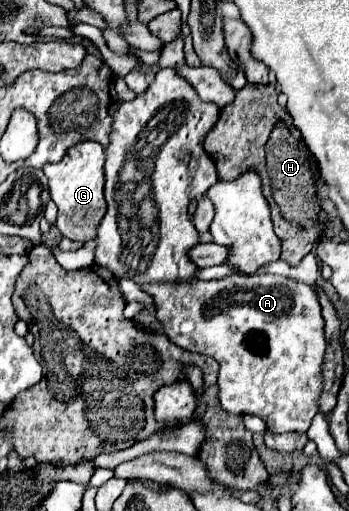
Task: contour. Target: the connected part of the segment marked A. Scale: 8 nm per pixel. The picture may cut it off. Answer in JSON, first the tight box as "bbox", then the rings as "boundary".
{"bbox":[144,274,326,432],"boundary":[[[234,274],[224,280],[208,280],[208,282],[198,282],[198,284],[156,284],[156,288],[144,288],[144,292],[152,294],[158,308],[160,316],[158,320],[166,328],[166,336],[180,348],[198,352],[204,356],[212,356],[220,362],[220,374],[218,374],[218,384],[220,384],[220,404],[224,404],[226,412],[230,414],[256,414],[264,418],[268,424],[268,432],[306,432],[312,424],[314,414],[318,412],[318,398],[324,388],[324,352],[326,352],[326,338],[324,338],[324,320],[320,314],[320,302],[316,298],[316,292],[312,286],[304,282],[296,282],[292,278],[276,276],[276,274],[262,274],[262,276],[250,276],[250,274]]]}

